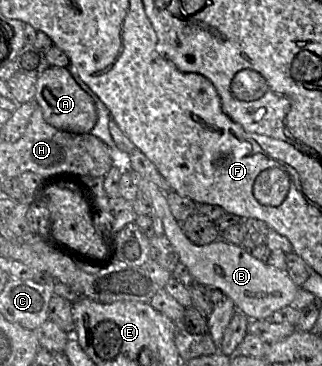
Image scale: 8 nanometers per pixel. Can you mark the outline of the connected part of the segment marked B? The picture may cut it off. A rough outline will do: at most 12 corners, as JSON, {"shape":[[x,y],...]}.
{"shape":[[135,171],[194,283],[237,312],[269,320],[298,287],[286,270],[221,238],[194,244],[166,194]]}

